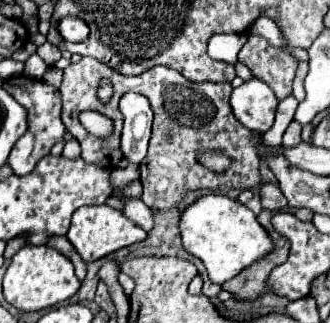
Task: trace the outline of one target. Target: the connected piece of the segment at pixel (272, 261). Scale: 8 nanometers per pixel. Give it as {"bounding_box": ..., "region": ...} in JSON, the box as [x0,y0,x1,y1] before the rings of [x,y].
{"bounding_box":[223,210,287,300],"region":[[[263,210],[257,220],[259,224],[267,230],[267,234],[271,236],[273,240],[273,250],[269,254],[265,254],[263,258],[259,258],[257,262],[253,262],[249,268],[245,268],[237,278],[233,278],[231,282],[225,282],[223,284],[223,290],[229,290],[233,292],[237,298],[245,298],[245,300],[251,300],[265,290],[265,282],[267,282],[267,274],[279,264],[279,262],[285,262],[287,260],[287,240],[279,234],[275,234],[273,226],[271,226],[271,216],[273,212],[269,210]]]}

